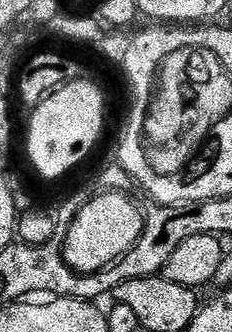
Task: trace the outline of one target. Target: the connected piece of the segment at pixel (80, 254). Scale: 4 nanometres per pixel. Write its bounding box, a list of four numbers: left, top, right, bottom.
[63,192,145,275]

